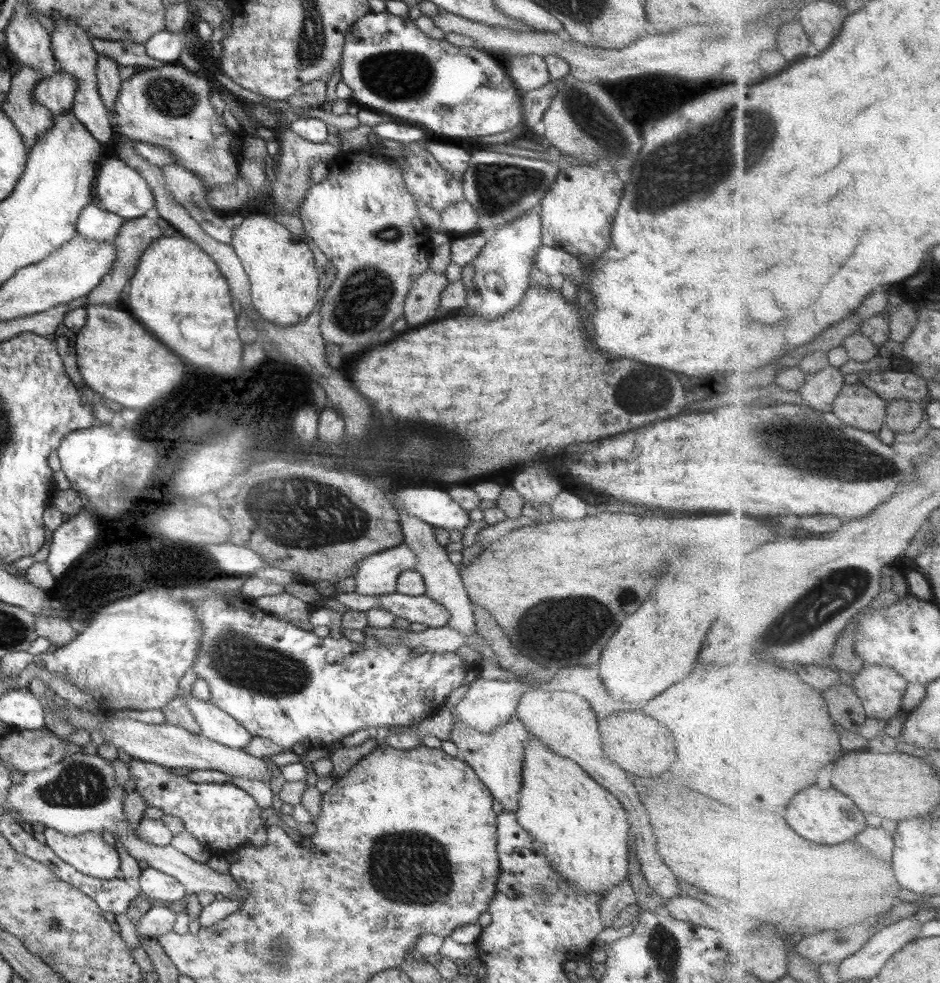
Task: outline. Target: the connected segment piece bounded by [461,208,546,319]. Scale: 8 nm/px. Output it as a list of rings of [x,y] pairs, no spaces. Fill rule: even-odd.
[[[534,208],[493,232],[493,238],[484,244],[480,254],[461,273],[467,291],[467,304],[464,306],[466,313],[483,319],[500,317],[512,311],[522,301],[531,286],[529,271],[534,264],[537,250],[546,241],[541,226],[541,215],[536,214]]]

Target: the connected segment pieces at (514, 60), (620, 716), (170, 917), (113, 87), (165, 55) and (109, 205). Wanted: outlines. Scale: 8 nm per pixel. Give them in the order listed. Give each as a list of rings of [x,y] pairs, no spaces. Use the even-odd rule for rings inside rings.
[[[543,56],[511,57],[509,61],[506,71],[521,93],[542,88],[552,80]]]
[[[614,712],[600,719],[598,726],[604,753],[625,772],[652,778],[664,774],[676,760],[672,734],[664,730],[664,726],[660,726],[656,720],[642,716],[640,712]]]
[[[158,905],[150,910],[138,921],[135,928],[139,938],[158,940],[160,934],[172,932],[176,923],[176,912],[166,906]]]
[[[98,54],[98,58],[96,92],[98,96],[102,97],[102,104],[108,109],[110,116],[116,115],[114,114],[114,103],[116,103],[120,85],[124,81],[119,73],[120,65],[104,54]]]
[[[196,29],[190,33],[183,31],[182,34],[162,30],[162,32],[153,34],[143,45],[150,58],[167,64],[178,62],[182,50],[185,47],[188,49],[191,42],[199,42],[200,39],[200,34]]]
[[[109,153],[102,156],[94,183],[93,192],[100,198],[104,210],[122,216],[126,220],[144,217],[148,210],[155,207],[154,197],[146,179],[116,155]]]

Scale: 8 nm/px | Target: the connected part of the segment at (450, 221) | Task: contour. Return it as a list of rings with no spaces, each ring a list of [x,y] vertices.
[[[464,200],[446,206],[446,209],[442,211],[441,221],[444,233],[454,232],[454,234],[468,236],[464,234],[479,232],[478,212],[470,202]]]

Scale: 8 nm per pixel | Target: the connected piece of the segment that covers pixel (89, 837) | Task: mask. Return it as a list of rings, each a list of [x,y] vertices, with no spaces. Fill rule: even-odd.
[[[45,828],[43,834],[56,855],[85,876],[103,880],[120,876],[119,854],[104,841],[102,834],[84,832],[68,836],[53,828]]]

